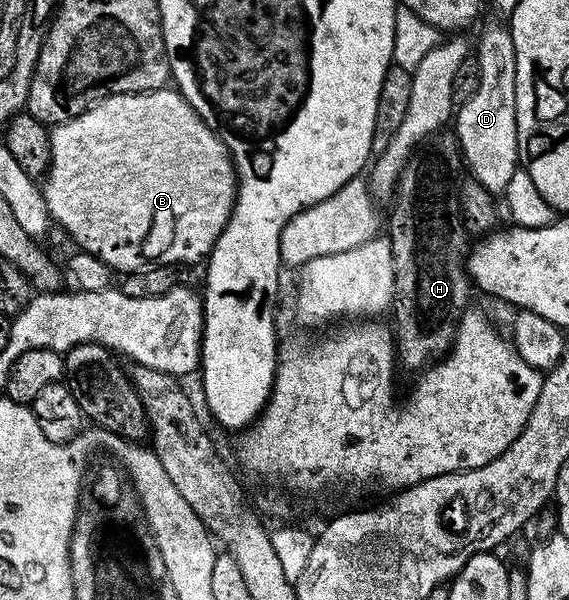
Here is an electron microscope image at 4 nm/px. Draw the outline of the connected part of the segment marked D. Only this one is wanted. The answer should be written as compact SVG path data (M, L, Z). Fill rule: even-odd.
M485 25L479 41L473 44L473 55L477 58L477 66L481 66L481 82L477 85L477 94L473 94L469 102L458 105L453 116L453 131L459 140L466 171L474 180L481 182L485 190L492 194L503 194L509 186L509 178L513 178L521 164L517 146L517 50L513 50L513 38L508 25Z

